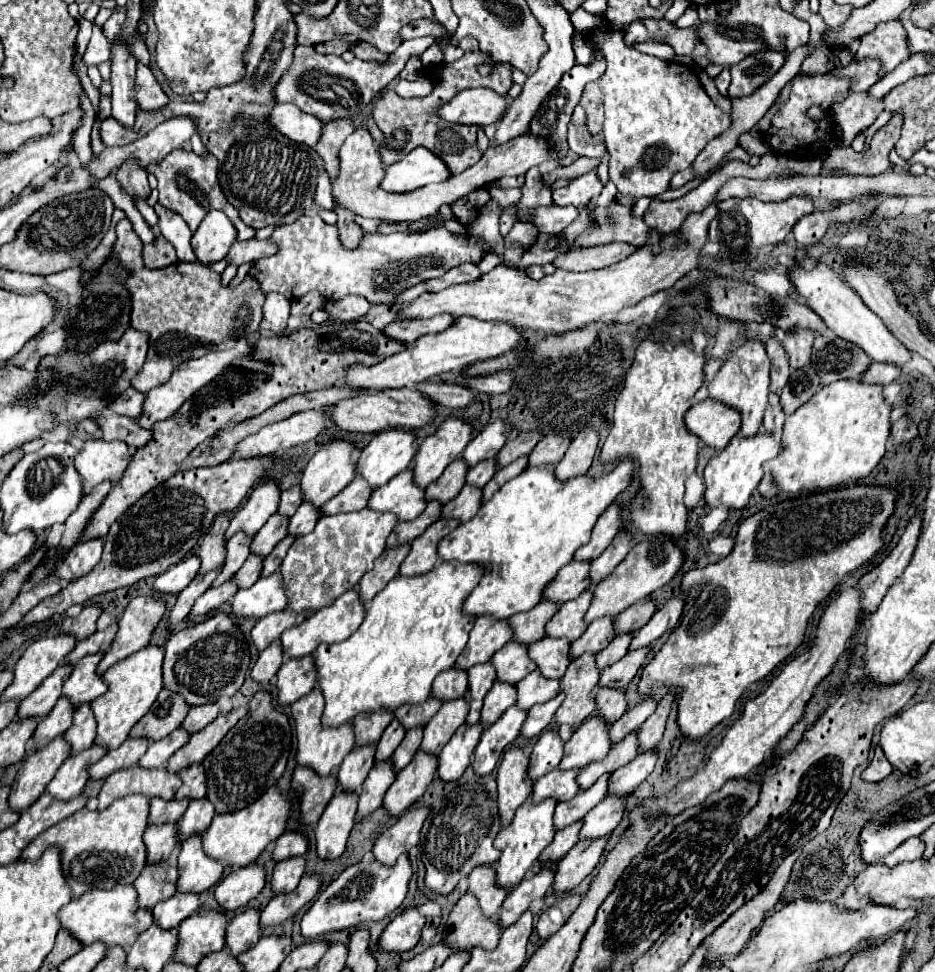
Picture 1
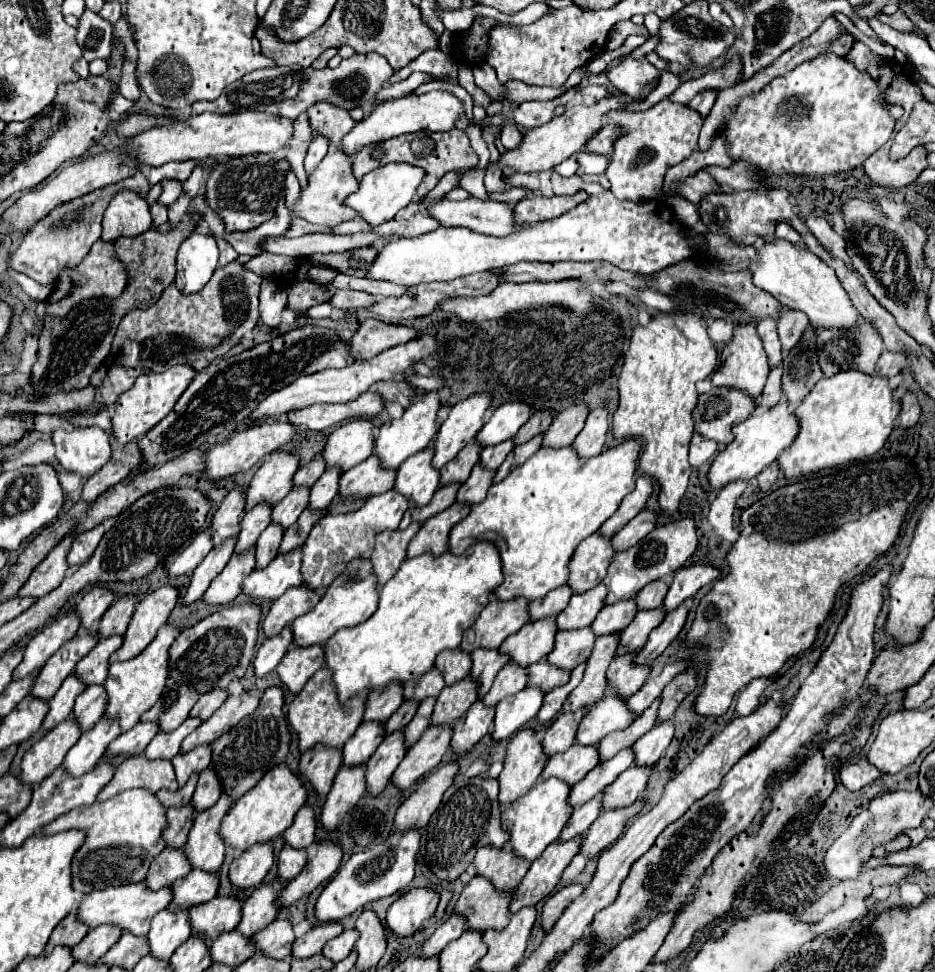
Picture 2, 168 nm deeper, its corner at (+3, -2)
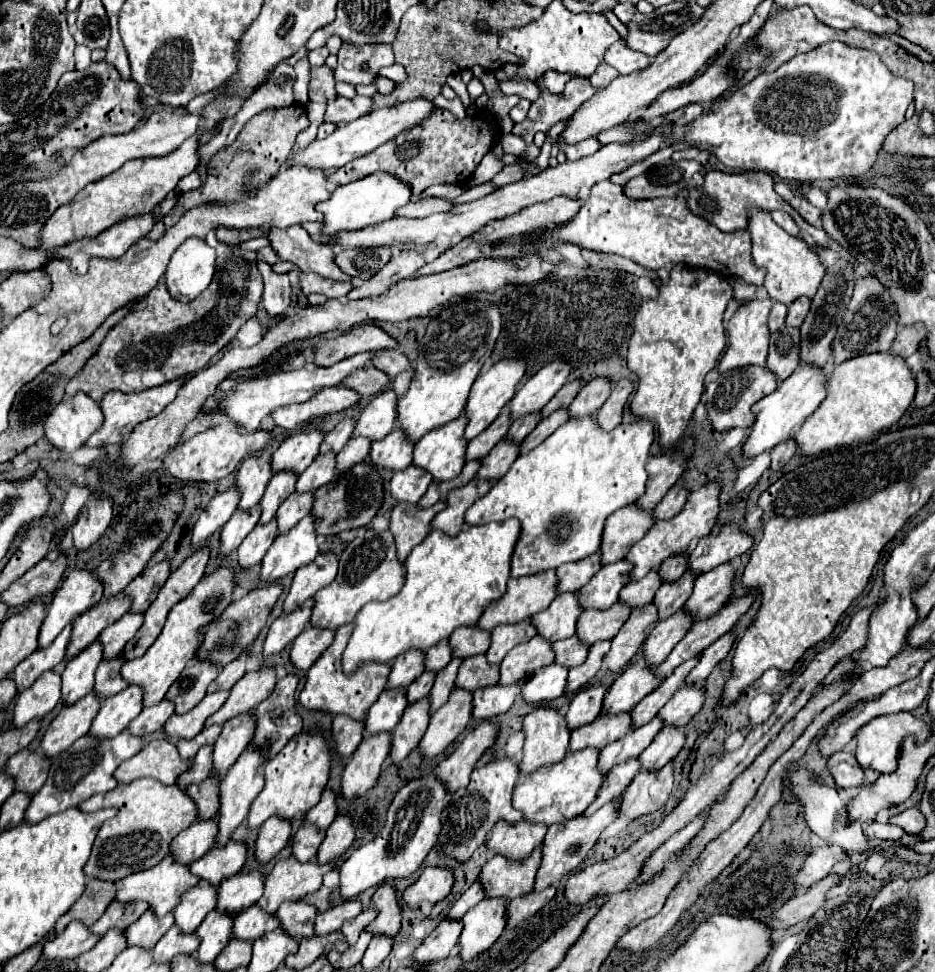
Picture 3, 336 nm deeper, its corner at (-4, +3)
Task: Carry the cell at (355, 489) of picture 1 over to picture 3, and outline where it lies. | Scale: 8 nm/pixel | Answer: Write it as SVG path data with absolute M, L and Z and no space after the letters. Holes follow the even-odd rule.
M395 429L385 439L375 441L371 445L369 461L371 465L381 469L407 469L407 465L411 465L413 461L413 443L409 443L405 435L399 429Z

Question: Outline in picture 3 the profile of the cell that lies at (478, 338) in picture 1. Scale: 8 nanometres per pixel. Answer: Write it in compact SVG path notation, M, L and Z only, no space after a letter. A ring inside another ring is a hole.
M357 353L355 357L339 361L339 363L331 365L331 367L307 365L307 367L297 369L297 371L281 371L281 373L275 373L275 375L269 375L269 377L261 377L261 379L239 381L227 395L221 395L217 399L217 407L227 417L231 417L235 423L239 423L243 429L255 431L255 429L259 429L261 421L265 417L269 417L277 407L293 405L293 403L303 403L303 401L309 401L311 397L315 397L315 393L319 393L319 389L343 385L343 381L351 373L371 365L371 357L375 357L375 353Z

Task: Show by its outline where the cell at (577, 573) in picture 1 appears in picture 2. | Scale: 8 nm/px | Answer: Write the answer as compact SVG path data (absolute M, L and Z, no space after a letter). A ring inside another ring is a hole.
M590 534L580 542L576 554L570 562L570 580L568 584L576 594L582 594L604 580L606 568L614 558L614 548L610 538L602 534Z

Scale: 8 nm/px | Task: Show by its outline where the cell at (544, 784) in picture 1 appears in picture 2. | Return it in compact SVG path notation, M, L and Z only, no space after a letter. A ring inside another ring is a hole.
M574 744L574 746L570 746L570 750L566 750L562 754L554 754L548 760L548 764L546 764L546 768L544 768L540 778L542 780L560 778L560 780L568 782L570 786L574 786L598 762L600 762L598 746L580 746L580 744Z

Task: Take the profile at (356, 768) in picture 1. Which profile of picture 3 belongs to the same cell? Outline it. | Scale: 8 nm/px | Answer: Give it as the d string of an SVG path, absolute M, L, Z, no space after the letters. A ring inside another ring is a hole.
M385 689L385 693L379 695L379 699L371 705L365 717L365 733L391 733L401 721L405 707L407 699L403 689Z

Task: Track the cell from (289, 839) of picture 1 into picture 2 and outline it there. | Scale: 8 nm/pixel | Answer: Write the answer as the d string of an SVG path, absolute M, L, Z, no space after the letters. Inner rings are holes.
M304 806L296 814L294 824L284 832L284 838L286 838L286 844L290 844L290 846L308 848L314 842L314 834L316 834L314 808L312 806Z

